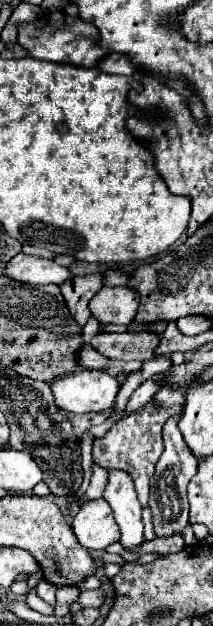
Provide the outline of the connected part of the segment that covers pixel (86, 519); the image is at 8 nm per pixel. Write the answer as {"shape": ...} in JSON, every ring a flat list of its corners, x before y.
{"shape":[[104,499,84,503,72,521,72,529,78,537,78,543,92,551,104,551,120,537,112,509]]}

